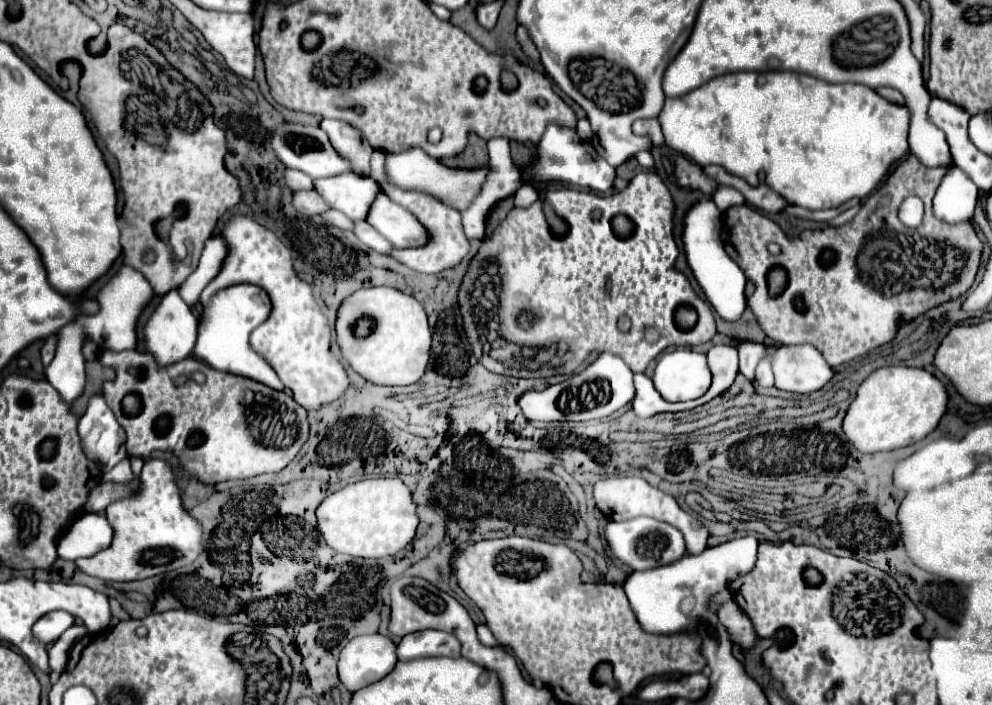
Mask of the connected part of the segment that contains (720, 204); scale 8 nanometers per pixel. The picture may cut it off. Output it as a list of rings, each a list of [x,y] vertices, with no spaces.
[[[717,186],[717,194],[713,194],[713,202],[721,212],[725,212],[729,206],[745,204],[745,196],[733,186]]]

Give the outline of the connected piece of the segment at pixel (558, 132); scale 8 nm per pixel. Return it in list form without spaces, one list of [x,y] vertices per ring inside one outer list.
[[[549,124],[549,128],[545,130],[535,154],[535,162],[533,166],[529,166],[527,172],[533,176],[539,176],[541,180],[561,180],[561,182],[591,188],[597,192],[607,192],[615,180],[615,168],[609,166],[589,142],[581,140],[575,130],[563,128],[557,124]]]

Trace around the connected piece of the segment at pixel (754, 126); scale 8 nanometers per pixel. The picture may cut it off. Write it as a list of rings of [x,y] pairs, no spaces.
[[[733,72],[733,74],[723,74],[723,76],[717,76],[709,82],[705,82],[703,86],[699,86],[697,90],[693,90],[687,96],[667,98],[659,118],[661,118],[661,128],[663,128],[663,136],[665,136],[667,144],[673,150],[677,150],[679,154],[697,162],[699,166],[709,166],[709,164],[723,166],[729,174],[735,174],[735,176],[747,180],[751,186],[765,182],[777,194],[787,198],[789,204],[797,204],[797,206],[803,206],[807,210],[825,210],[825,208],[837,208],[839,204],[843,204],[851,198],[869,196],[891,174],[893,166],[897,166],[901,162],[901,158],[905,158],[909,152],[909,144],[907,144],[909,118],[911,118],[909,110],[905,106],[899,106],[899,104],[885,100],[873,88],[861,86],[861,90],[855,89],[857,88],[848,87],[846,84],[827,84],[819,78],[799,74],[799,72]]]

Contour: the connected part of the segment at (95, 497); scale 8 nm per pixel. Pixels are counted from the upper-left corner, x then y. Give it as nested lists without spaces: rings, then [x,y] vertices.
[[[99,482],[91,494],[89,494],[89,500],[85,504],[85,510],[87,512],[105,512],[105,508],[109,506],[109,502],[121,498],[121,496],[127,496],[133,488],[129,488],[129,484],[125,486],[117,486],[113,482]]]

